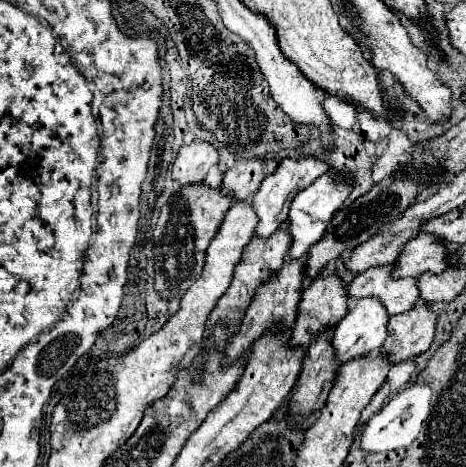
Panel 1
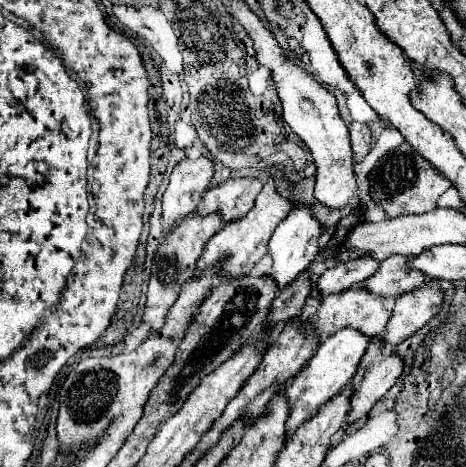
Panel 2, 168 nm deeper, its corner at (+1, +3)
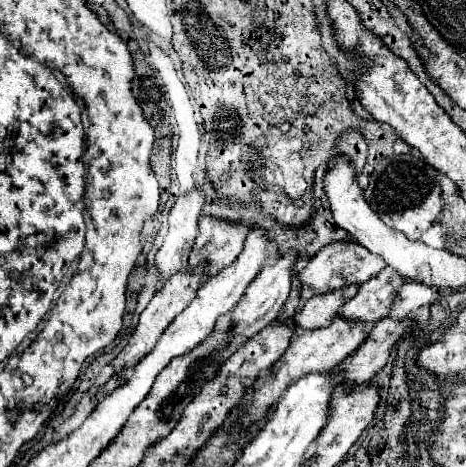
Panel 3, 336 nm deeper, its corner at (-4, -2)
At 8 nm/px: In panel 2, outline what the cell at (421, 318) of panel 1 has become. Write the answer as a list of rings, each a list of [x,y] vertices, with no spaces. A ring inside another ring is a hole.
[[[376,339],[360,359],[356,377],[352,377],[354,397],[350,399],[350,413],[346,417],[346,423],[356,423],[358,419],[366,417],[372,405],[382,399],[382,395],[402,375],[402,367],[404,361],[396,353],[390,353],[386,357],[384,343]]]

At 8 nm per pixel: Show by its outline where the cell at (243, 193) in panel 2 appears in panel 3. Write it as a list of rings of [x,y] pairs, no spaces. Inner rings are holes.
[[[199,216],[199,234],[189,256],[189,266],[207,262],[207,276],[221,266],[229,266],[243,250],[243,242],[249,234],[247,222],[233,222],[215,216]]]

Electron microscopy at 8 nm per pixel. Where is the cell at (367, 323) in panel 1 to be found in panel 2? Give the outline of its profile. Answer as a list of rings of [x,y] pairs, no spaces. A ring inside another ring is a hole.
[[[342,329],[336,335],[328,337],[324,343],[320,343],[318,351],[312,355],[312,359],[302,367],[302,371],[292,379],[292,383],[286,387],[286,399],[288,399],[288,407],[290,407],[290,415],[286,421],[286,443],[288,439],[292,439],[292,433],[296,433],[296,429],[312,419],[312,415],[318,413],[318,409],[328,403],[334,395],[338,395],[354,377],[356,367],[360,363],[360,357],[366,353],[368,347],[368,337],[364,337],[360,331],[356,329]]]

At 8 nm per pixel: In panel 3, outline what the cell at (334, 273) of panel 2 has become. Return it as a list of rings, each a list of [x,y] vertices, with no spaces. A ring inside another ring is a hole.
[[[347,284],[341,290],[331,290],[331,292],[313,296],[311,300],[307,300],[303,310],[293,316],[295,324],[305,330],[329,326],[333,314],[337,314],[343,308],[343,304],[357,294],[357,290],[359,290],[357,284]]]

